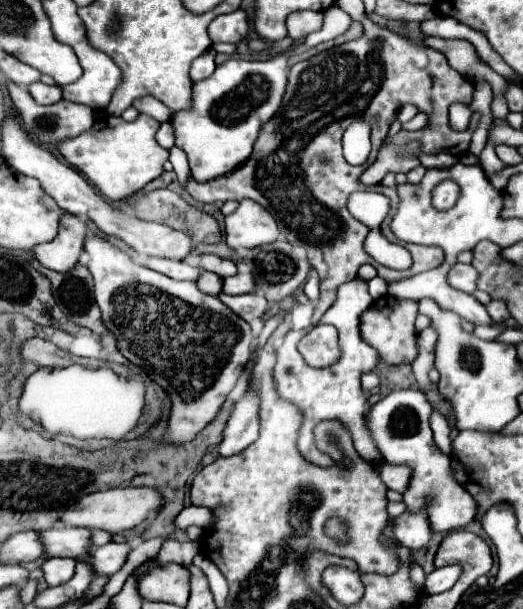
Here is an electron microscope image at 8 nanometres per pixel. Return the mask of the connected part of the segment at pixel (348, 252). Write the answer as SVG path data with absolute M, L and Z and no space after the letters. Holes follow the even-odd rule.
M366 18L362 38L320 52L310 60L292 66L282 106L260 128L254 150L244 164L208 182L196 182L190 176L186 182L186 192L198 202L240 202L244 198L250 198L264 206L276 218L278 228L284 230L286 238L292 244L298 242L306 248L310 264L320 274L320 300L316 302L312 316L314 322L318 322L322 314L334 304L338 286L354 280L362 264L372 264L378 270L380 278L396 282L418 272L432 270L444 260L444 252L438 246L402 244L392 234L388 224L398 206L396 190L372 184L380 184L388 172L406 174L412 168L420 166L416 154L400 154L400 150L413 140L421 143L421 153L424 154L450 152L456 158L466 154L480 114L474 112L470 126L464 132L456 132L448 122L448 106L452 102L470 104L472 92L474 84L460 72L450 68L444 54L432 48L424 48L386 28L380 28ZM406 102L412 102L428 116L428 125L418 131L417 135L416 131L400 130L394 138L382 144L390 130L390 124L396 120L396 110ZM356 120L370 120L372 124L372 152L362 166L350 166L342 156L342 134ZM378 148L380 154L376 158ZM322 158L326 158L326 162L322 162ZM356 190L380 192L392 200L388 218L382 222L382 234L390 242L404 246L412 254L412 266L406 272L386 268L366 254L362 244L368 230L364 224L350 218L350 212L346 208L348 196Z

